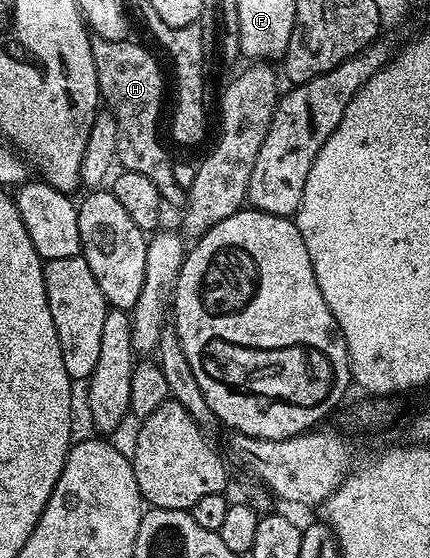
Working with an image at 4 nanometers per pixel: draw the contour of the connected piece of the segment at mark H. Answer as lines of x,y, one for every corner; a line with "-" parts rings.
94,34
89,39
102,100
117,123
116,160
124,170
143,173
154,181
155,187
160,191
162,202
181,211
188,203
188,190
176,184
173,157
170,157
157,137
165,79
154,55
134,41
107,41

